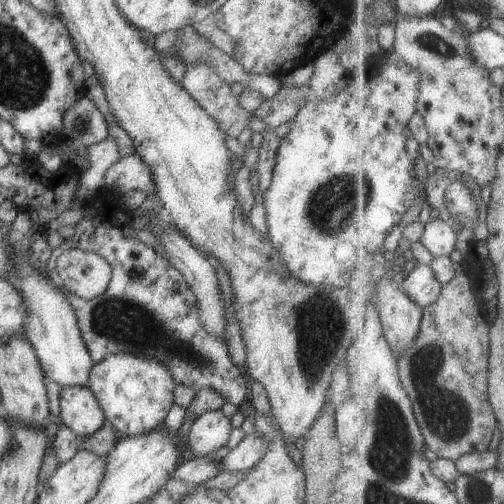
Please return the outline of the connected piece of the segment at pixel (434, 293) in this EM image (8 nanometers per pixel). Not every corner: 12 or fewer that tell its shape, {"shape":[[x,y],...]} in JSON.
{"shape":[[430,264],[415,267],[402,282],[423,308],[437,302],[442,286]]}

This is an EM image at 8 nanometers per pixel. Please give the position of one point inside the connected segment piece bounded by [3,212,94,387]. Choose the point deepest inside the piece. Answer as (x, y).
(50, 326)

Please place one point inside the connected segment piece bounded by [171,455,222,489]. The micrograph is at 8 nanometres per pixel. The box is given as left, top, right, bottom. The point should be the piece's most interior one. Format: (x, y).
(196, 471)

